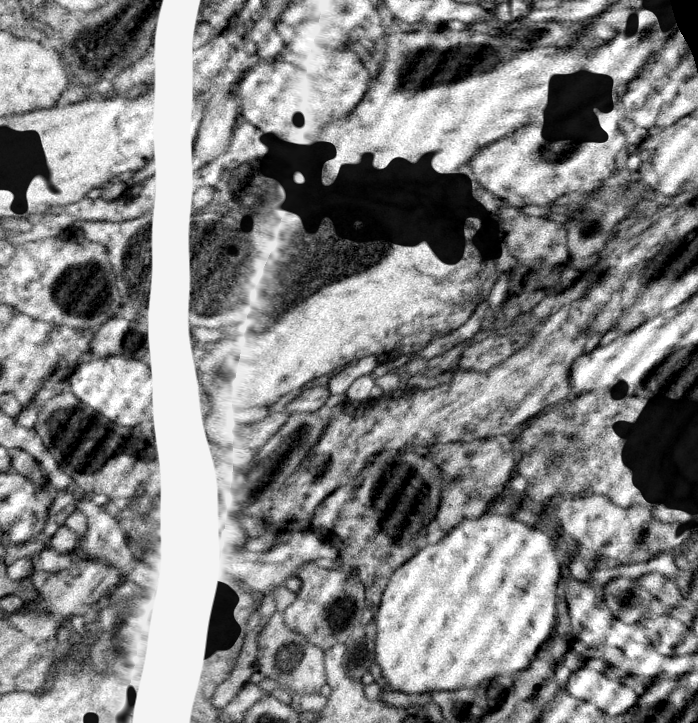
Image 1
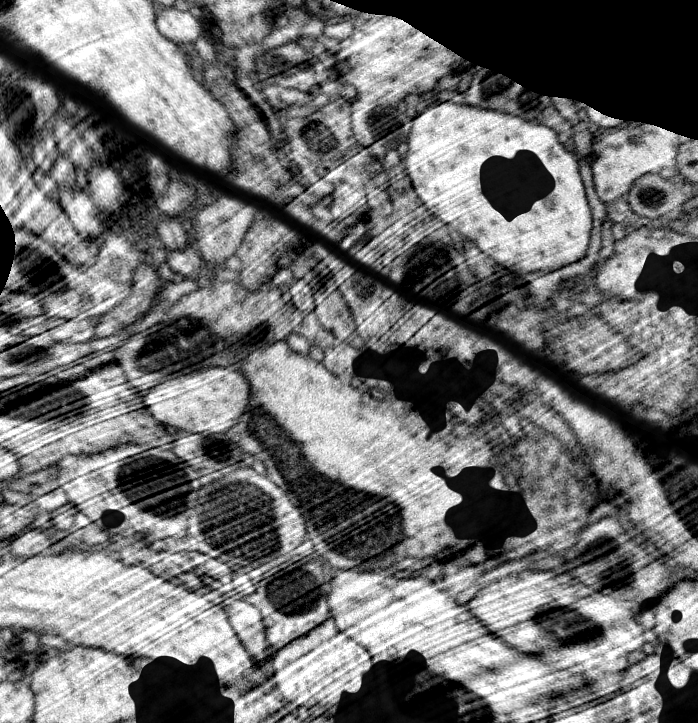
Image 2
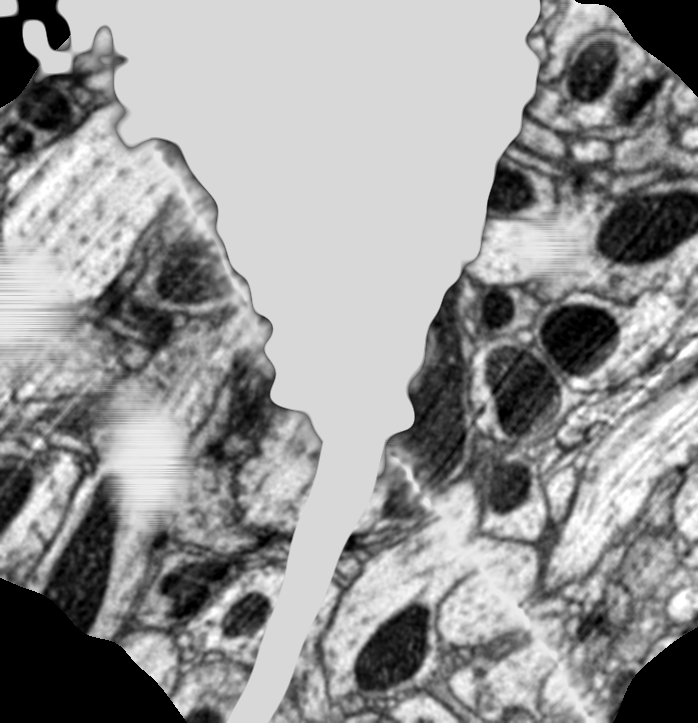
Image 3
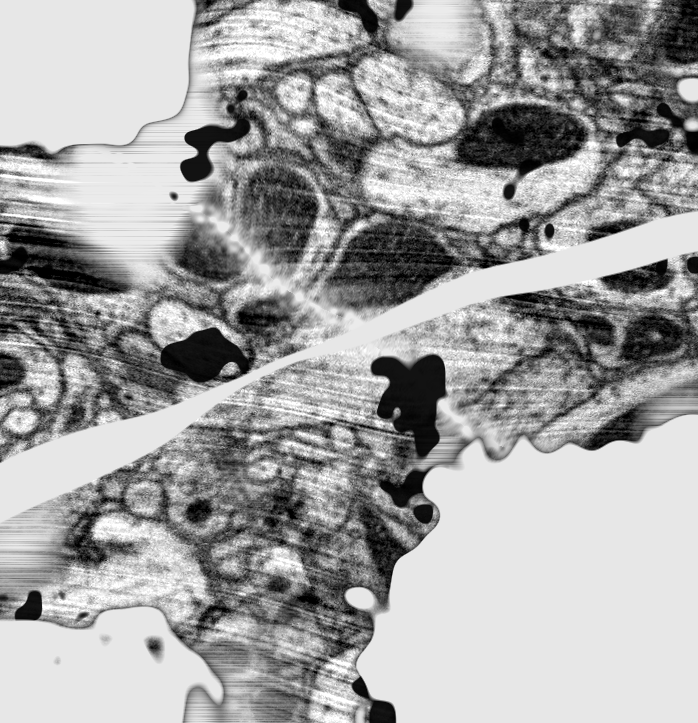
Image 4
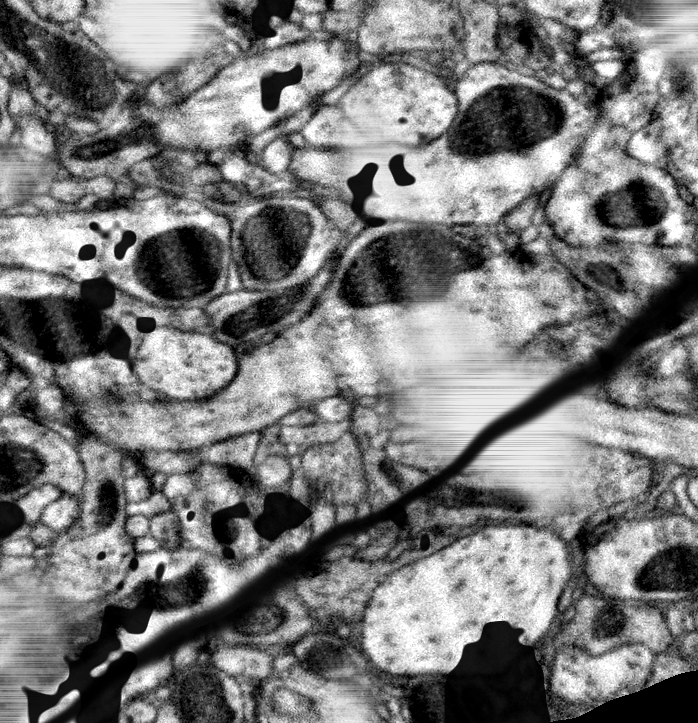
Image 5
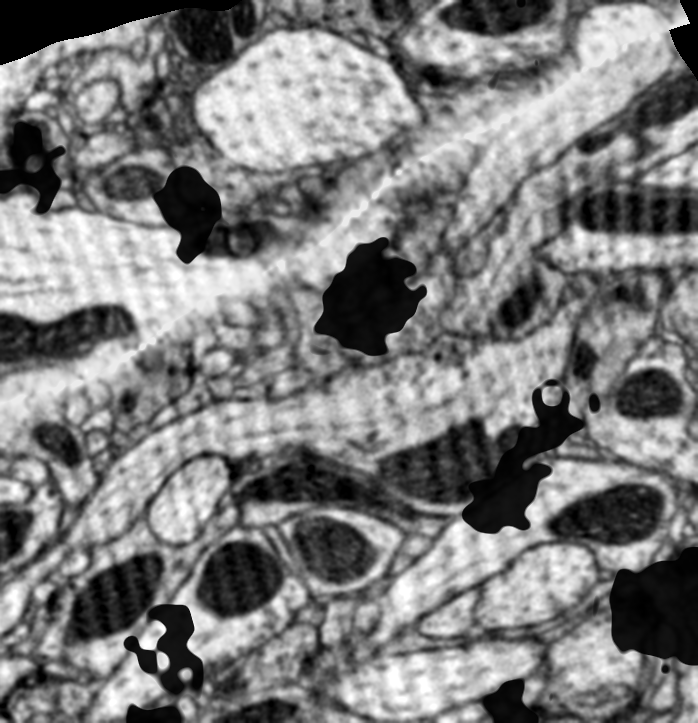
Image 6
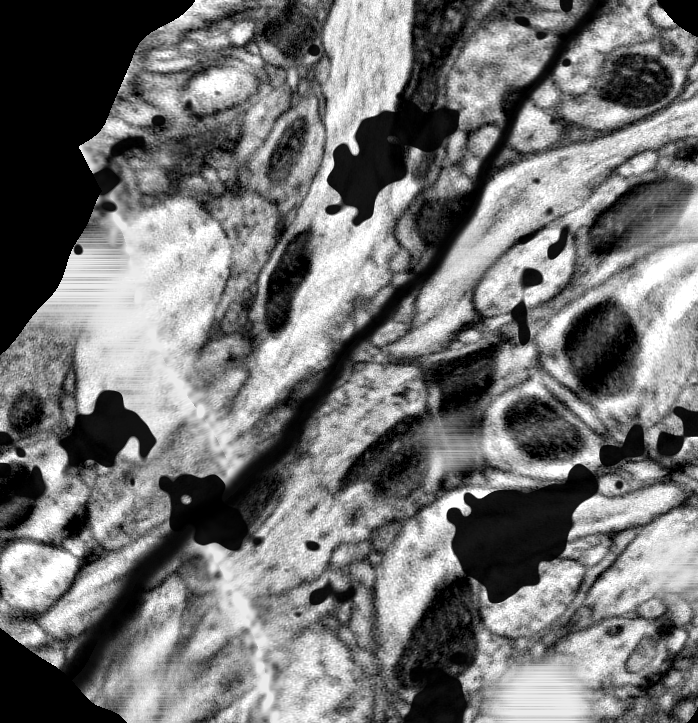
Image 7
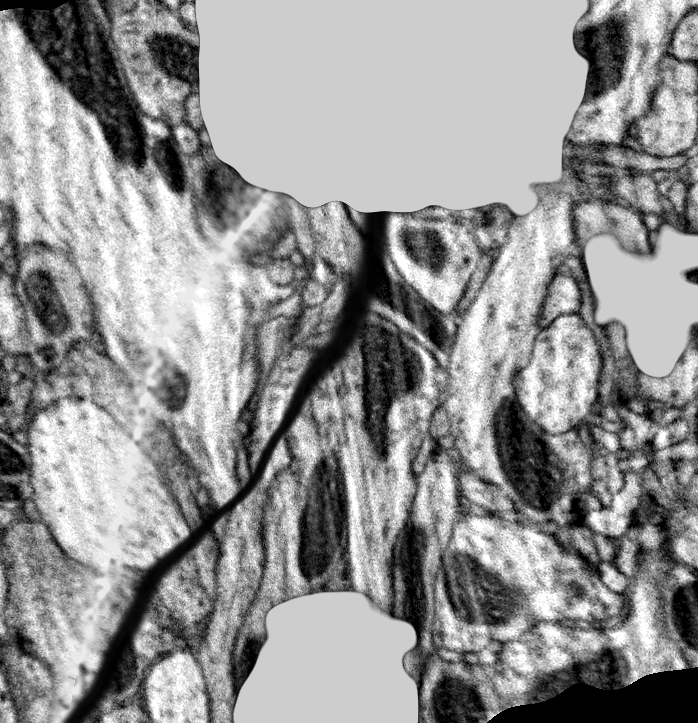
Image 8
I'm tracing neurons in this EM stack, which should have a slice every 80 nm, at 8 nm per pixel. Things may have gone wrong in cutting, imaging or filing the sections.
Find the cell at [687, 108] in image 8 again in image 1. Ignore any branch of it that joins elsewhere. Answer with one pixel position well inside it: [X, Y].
[0, 73]

